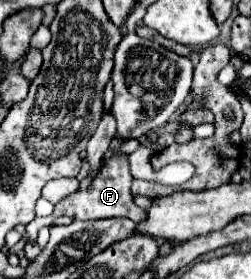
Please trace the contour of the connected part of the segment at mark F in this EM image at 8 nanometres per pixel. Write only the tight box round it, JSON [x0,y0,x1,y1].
[24,153,146,243]

